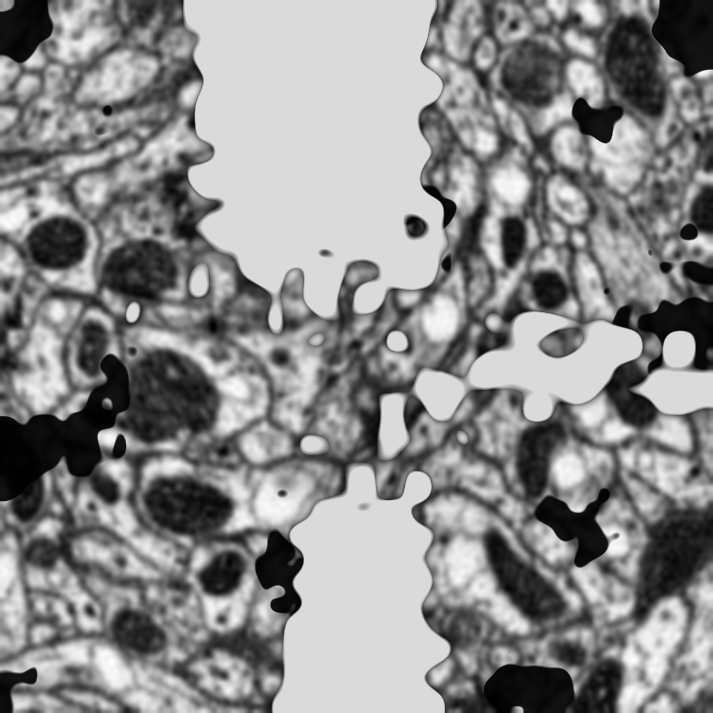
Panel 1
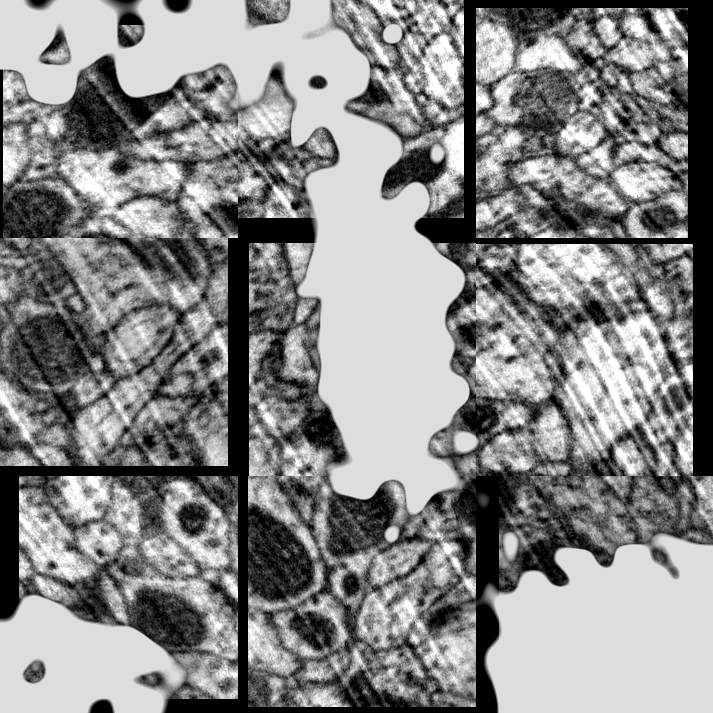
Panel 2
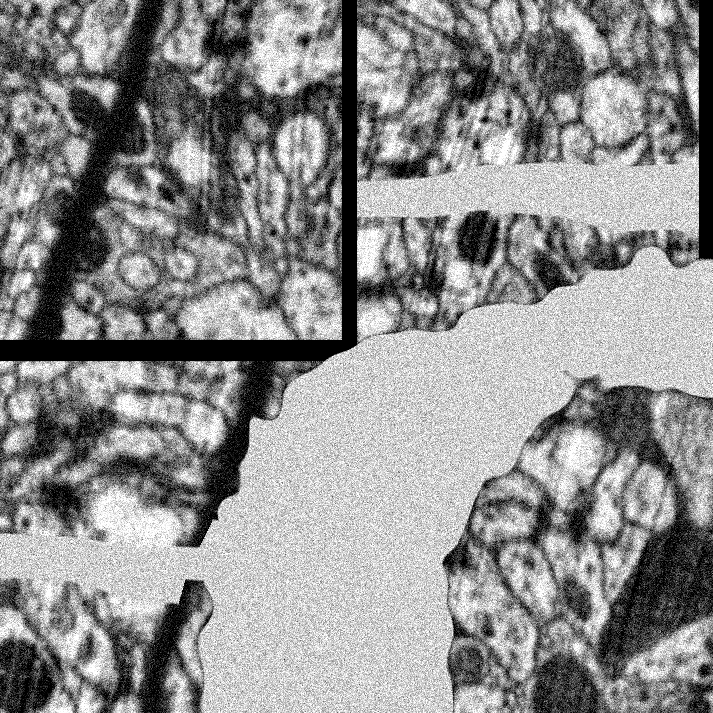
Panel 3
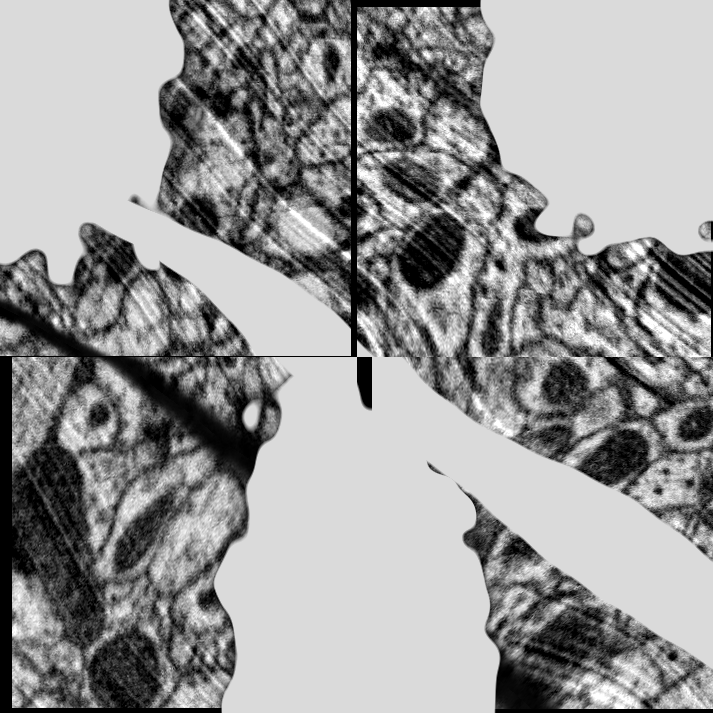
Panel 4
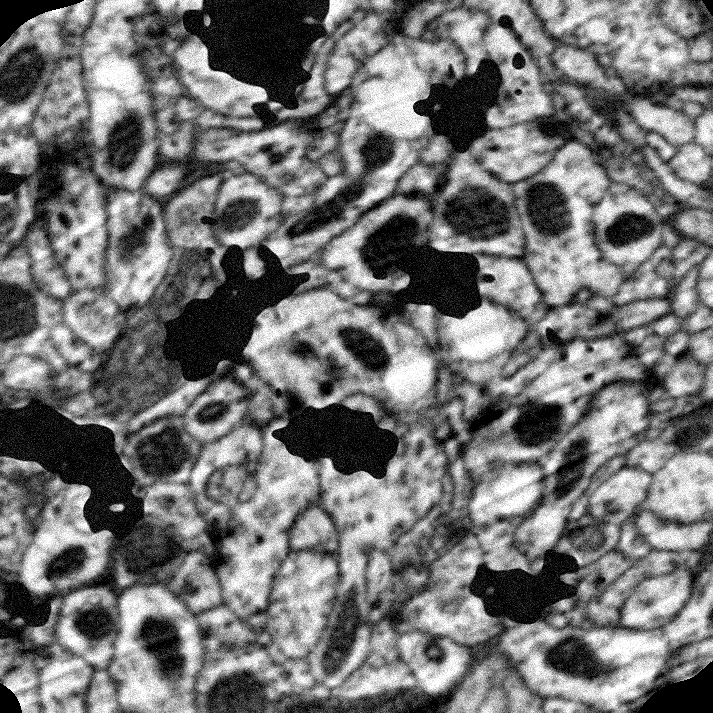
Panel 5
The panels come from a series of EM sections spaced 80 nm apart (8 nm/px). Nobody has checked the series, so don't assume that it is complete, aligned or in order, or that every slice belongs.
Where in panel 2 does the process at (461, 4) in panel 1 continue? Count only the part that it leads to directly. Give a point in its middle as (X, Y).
(595, 162)

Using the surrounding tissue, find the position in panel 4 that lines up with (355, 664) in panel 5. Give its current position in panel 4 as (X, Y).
(125, 513)

